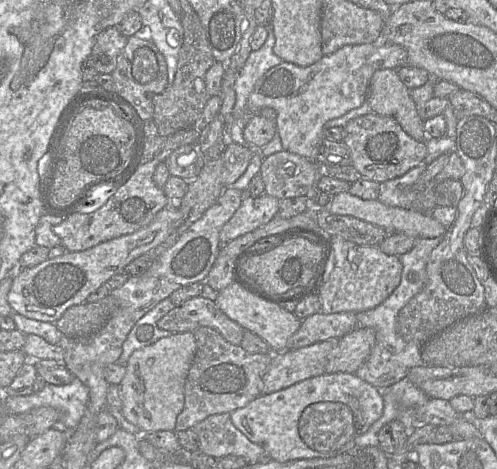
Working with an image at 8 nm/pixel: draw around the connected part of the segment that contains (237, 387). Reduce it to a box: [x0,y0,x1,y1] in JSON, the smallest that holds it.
[175,327,273,432]

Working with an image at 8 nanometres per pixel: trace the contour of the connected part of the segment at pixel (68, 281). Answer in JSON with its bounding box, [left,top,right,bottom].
[7,207,182,323]

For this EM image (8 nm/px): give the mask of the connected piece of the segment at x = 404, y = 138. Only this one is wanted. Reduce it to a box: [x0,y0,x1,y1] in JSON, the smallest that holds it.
[342,114,427,183]

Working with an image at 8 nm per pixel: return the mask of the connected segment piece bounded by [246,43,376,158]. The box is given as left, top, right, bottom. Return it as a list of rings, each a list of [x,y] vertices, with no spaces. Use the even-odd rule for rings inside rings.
[[[374,43],[346,45],[332,54],[324,55],[320,60],[307,67],[283,61],[269,69],[257,81],[248,98],[247,116],[259,115],[258,112],[264,107],[275,109],[277,112],[276,131],[281,138],[283,149],[306,158],[312,158],[314,148],[323,138],[325,123],[359,108],[364,102],[367,102],[370,80],[375,72],[375,69],[368,64],[368,58],[375,50]]]

